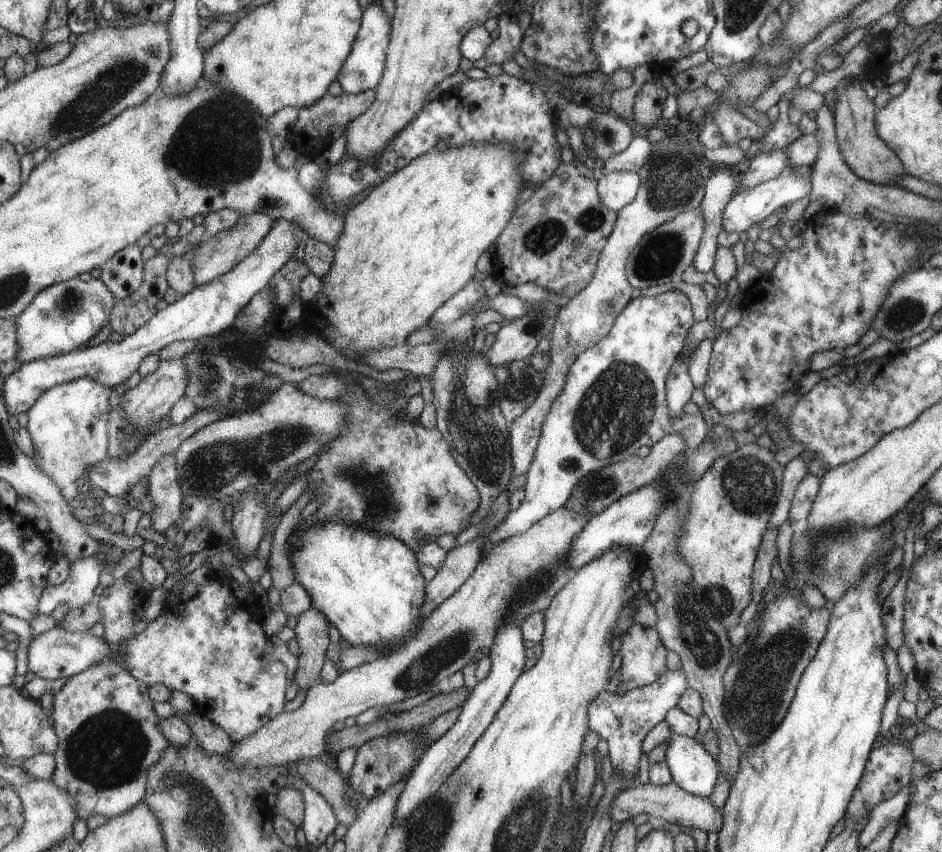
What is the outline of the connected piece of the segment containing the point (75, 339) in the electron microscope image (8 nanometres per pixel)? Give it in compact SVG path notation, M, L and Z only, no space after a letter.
M75 277L45 288L13 319L18 338L16 356L25 364L87 347L89 340L110 324L116 302L114 292L100 278L85 282Z

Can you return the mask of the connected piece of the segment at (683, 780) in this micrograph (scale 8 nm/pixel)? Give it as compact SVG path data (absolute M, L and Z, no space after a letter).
M673 733L667 742L664 761L671 780L689 794L708 797L719 771L716 760L693 737Z

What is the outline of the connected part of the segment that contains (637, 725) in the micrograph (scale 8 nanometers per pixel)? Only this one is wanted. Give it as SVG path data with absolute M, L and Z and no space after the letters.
M682 669L667 670L657 680L645 686L628 690L621 695L617 692L602 692L591 702L588 707L588 728L607 742L612 772L624 781L623 789L632 789L638 784L637 763L642 753L640 746L643 737L655 724L664 720L667 710L676 706L681 693L687 687Z

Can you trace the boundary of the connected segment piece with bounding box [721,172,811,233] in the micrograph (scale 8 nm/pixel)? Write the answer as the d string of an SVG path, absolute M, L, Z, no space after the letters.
M783 172L774 179L759 183L750 189L738 190L722 210L722 229L725 232L736 233L743 232L743 230L746 231L751 225L761 222L767 215L783 204L789 204L789 202L792 203L795 200L799 200L799 198L803 198L810 191L810 176L811 173L807 177L800 177Z

